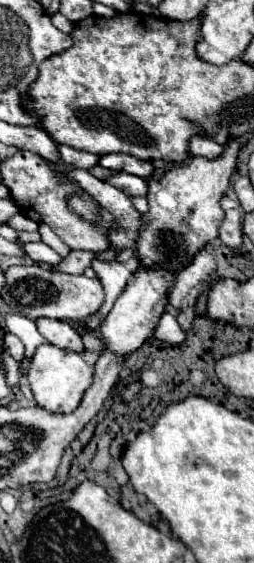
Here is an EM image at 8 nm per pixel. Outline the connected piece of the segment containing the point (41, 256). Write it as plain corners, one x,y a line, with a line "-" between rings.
16,241
18,243
18,247
22,249
22,251
26,251
28,253
28,257
32,259
32,261
36,261
36,263
50,263
50,265
56,265
56,263
60,263
62,261
62,257
58,255
58,253
54,253
48,245
44,245
42,241
38,241
38,243
24,243
24,241

